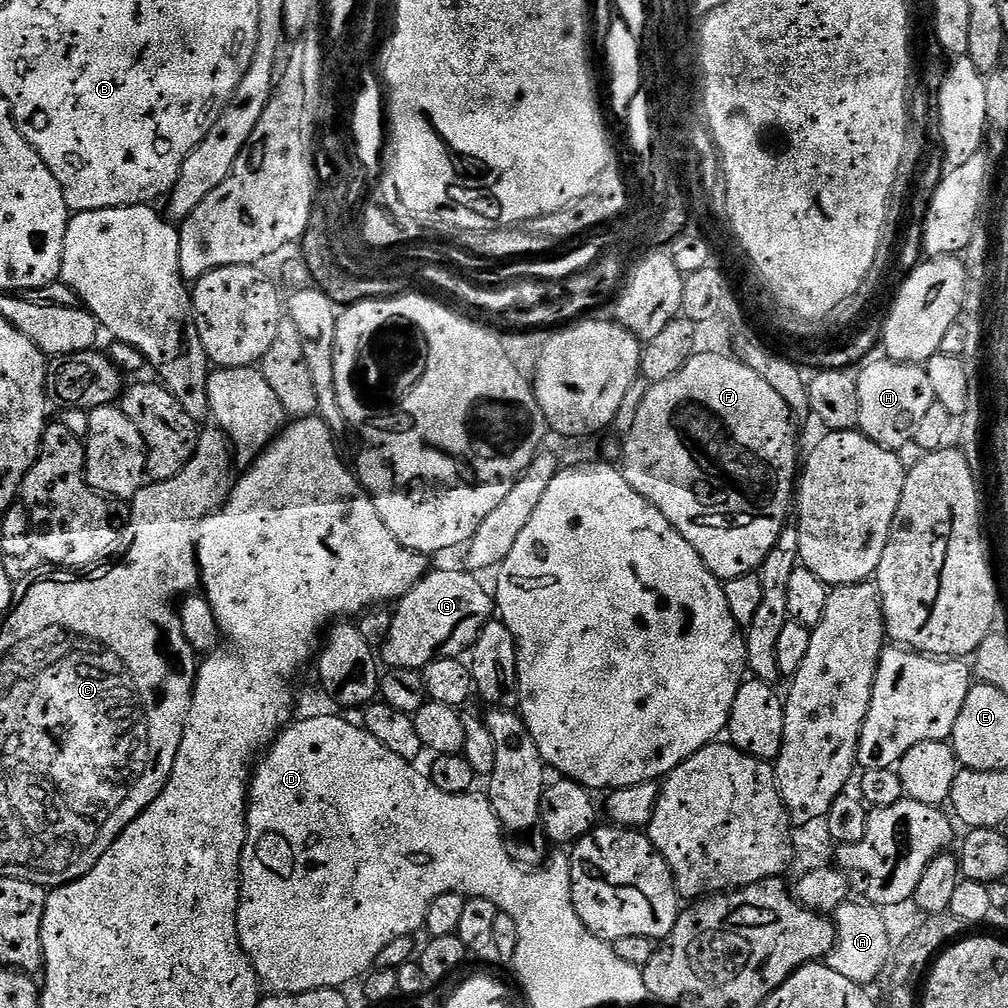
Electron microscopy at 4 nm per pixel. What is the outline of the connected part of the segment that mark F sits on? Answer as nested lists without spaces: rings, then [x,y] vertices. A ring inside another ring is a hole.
[[[695,353],[688,359],[686,366],[674,374],[674,378],[666,378],[662,382],[651,385],[649,392],[642,399],[642,404],[635,415],[634,426],[623,437],[622,471],[626,482],[642,494],[674,527],[698,550],[698,558],[706,562],[706,566],[722,582],[730,578],[753,575],[761,569],[770,550],[778,542],[785,525],[789,523],[788,511],[794,508],[794,493],[798,488],[798,460],[796,464],[796,428],[791,410],[782,402],[782,397],[766,378],[758,378],[750,366],[736,359],[735,355],[722,353]]]

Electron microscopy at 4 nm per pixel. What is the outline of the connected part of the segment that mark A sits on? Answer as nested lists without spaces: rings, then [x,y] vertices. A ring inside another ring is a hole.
[[[871,902],[839,904],[834,913],[836,926],[836,944],[826,958],[829,968],[838,970],[842,978],[850,978],[850,982],[872,986],[872,983],[885,975],[894,955],[894,940],[888,937],[888,920],[885,909]]]

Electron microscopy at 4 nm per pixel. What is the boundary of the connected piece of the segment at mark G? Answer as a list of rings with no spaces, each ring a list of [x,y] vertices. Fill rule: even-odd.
[[[456,568],[429,571],[398,601],[392,612],[389,636],[382,647],[382,660],[388,668],[422,670],[435,660],[463,657],[471,649],[478,634],[493,619],[494,596],[476,581],[479,579],[471,571],[463,571]]]

